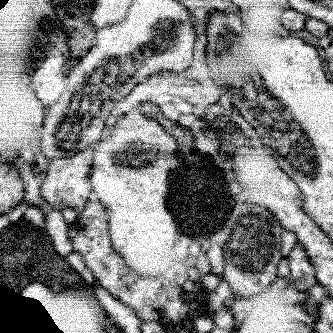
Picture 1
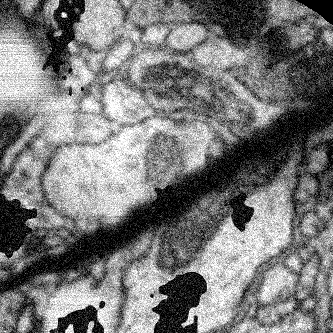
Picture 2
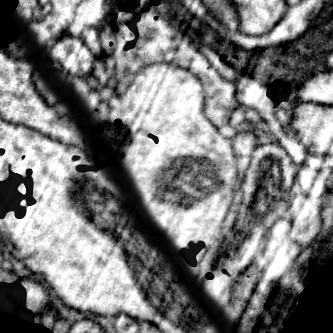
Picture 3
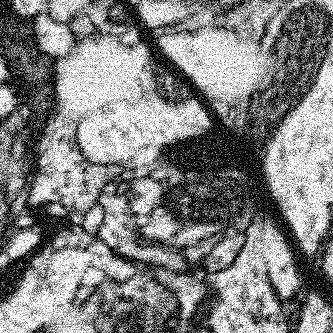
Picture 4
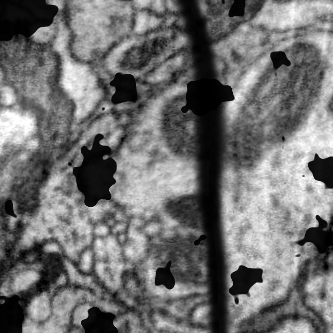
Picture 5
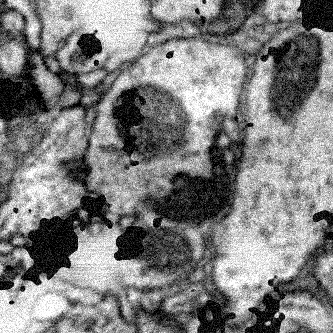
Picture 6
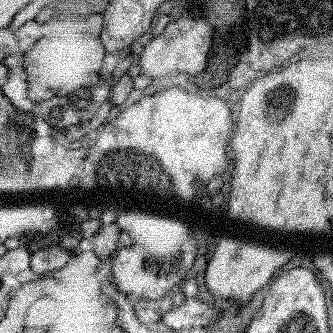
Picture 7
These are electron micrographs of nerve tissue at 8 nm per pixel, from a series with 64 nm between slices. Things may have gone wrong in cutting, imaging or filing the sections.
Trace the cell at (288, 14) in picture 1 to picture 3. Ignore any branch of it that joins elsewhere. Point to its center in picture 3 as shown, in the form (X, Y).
(84, 332)

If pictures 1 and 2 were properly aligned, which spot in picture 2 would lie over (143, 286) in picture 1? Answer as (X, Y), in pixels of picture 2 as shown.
(36, 193)

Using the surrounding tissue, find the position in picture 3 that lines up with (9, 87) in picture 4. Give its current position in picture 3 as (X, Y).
(261, 39)

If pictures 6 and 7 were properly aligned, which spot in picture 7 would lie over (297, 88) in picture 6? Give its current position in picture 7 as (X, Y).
(280, 134)

